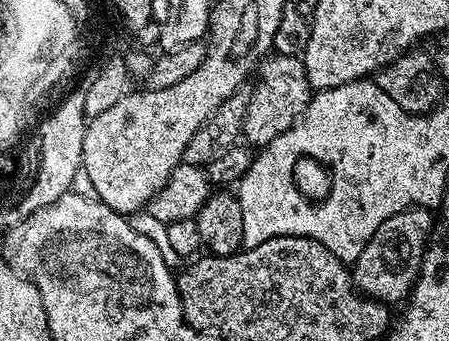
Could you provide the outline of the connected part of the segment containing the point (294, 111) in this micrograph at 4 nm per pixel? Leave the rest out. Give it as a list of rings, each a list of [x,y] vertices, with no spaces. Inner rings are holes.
[[[273,52],[260,62],[255,77],[256,86],[250,89],[250,103],[246,107],[242,137],[249,146],[263,147],[282,135],[282,131],[299,122],[314,96],[314,90],[308,81],[303,60],[278,52]]]

